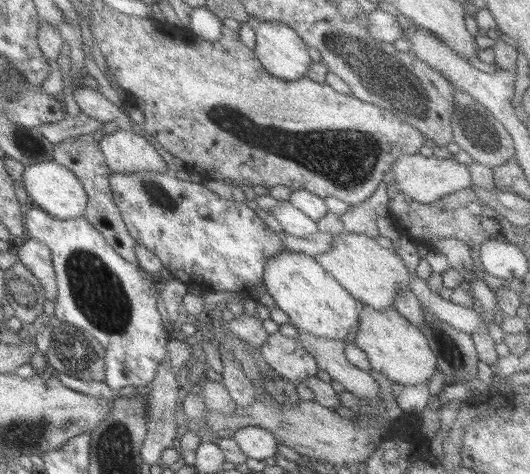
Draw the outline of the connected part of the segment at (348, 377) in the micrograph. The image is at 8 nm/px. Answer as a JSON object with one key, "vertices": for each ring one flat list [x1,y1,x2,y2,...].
{"vertices":[[298,331,296,341,315,359,317,369,328,373,330,379,342,385,344,391,352,393,360,402,379,397,380,391,376,380,355,366,352,366,343,354,344,341,312,337]]}

